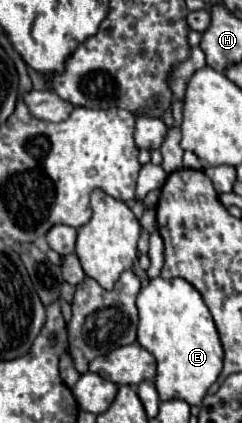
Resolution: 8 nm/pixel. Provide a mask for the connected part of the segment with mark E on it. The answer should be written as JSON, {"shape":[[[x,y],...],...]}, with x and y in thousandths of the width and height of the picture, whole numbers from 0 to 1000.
{"shape":[[[645,655],[579,688],[562,726],[579,749],[570,811],[645,844],[636,910],[661,948],[752,943],[785,957],[826,957],[868,910],[901,896],[926,849],[884,754],[826,693],[744,655],[711,664]]]}

